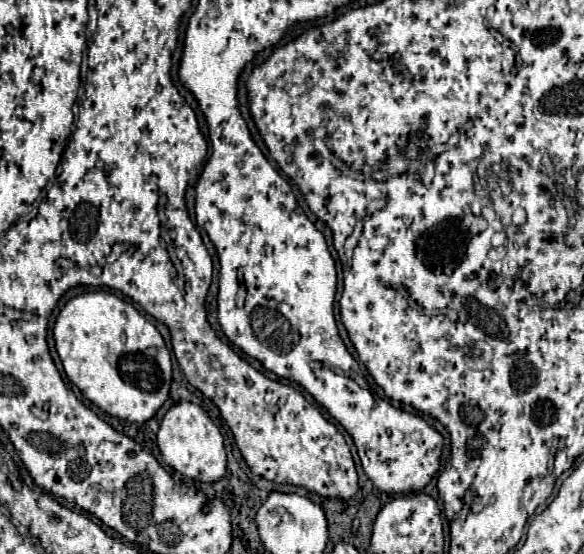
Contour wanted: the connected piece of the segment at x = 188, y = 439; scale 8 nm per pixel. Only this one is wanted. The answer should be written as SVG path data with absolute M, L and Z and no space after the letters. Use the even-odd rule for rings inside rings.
M185 400L173 404L161 420L161 428L157 432L157 446L161 450L163 460L187 478L201 480L201 482L215 482L221 480L227 470L223 436L219 428L213 424L213 420L209 418L209 414L199 404L185 402Z

